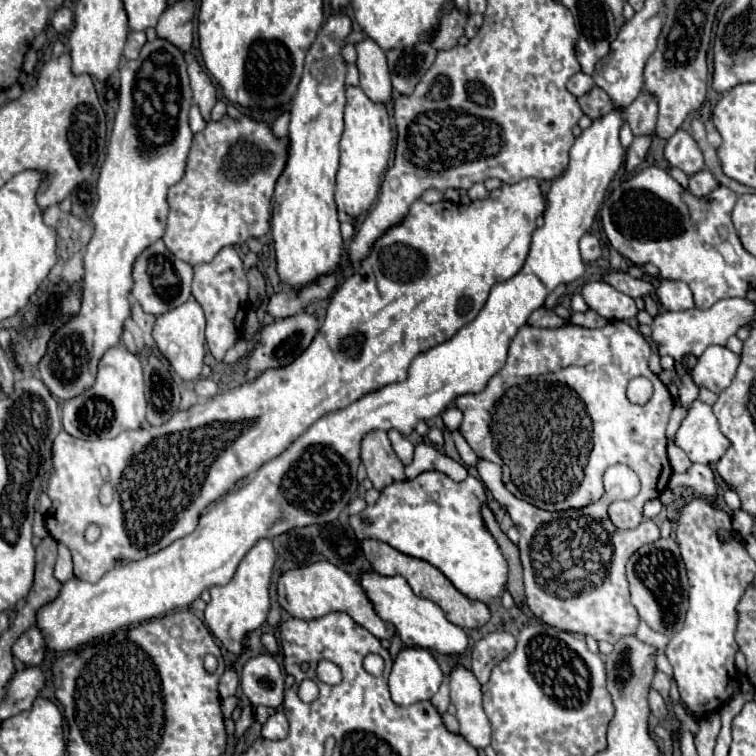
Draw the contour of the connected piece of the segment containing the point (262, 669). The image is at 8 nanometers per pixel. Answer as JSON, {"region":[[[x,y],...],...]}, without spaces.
{"region":[[[258,655],[248,659],[242,669],[240,685],[254,707],[280,707],[284,701],[284,675],[272,655]]]}

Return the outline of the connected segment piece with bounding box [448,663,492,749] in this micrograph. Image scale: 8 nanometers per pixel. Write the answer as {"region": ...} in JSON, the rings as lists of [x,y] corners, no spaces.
{"region":[[[456,663],[450,677],[448,677],[448,683],[450,683],[450,701],[454,703],[456,707],[456,719],[460,721],[460,735],[476,749],[484,749],[486,745],[490,745],[490,735],[492,735],[492,729],[490,729],[490,721],[488,717],[484,715],[484,709],[482,709],[482,685],[476,681],[476,675],[466,669],[464,665]]]}

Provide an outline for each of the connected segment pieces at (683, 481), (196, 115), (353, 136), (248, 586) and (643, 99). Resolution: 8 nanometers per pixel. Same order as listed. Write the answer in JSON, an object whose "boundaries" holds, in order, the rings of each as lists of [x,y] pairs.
{"boundaries":[[[[692,463],[692,467],[686,473],[670,479],[670,487],[678,487],[678,485],[692,487],[696,495],[702,495],[702,497],[710,497],[710,499],[718,497],[714,471],[710,465],[704,465],[704,463]]],[[[192,105],[192,109],[190,109],[190,129],[192,129],[194,133],[198,133],[198,131],[204,129],[204,127],[206,127],[206,121],[204,121],[204,117],[200,115],[198,105]]],[[[346,87],[344,133],[340,141],[340,173],[336,175],[336,205],[340,211],[358,217],[366,213],[378,197],[382,175],[388,167],[392,149],[392,129],[384,103],[368,99],[360,87]]],[[[260,539],[246,553],[246,557],[240,561],[240,565],[238,565],[230,583],[210,587],[212,601],[208,603],[208,607],[204,611],[204,621],[206,621],[208,629],[212,631],[212,635],[216,639],[220,639],[220,643],[230,653],[240,653],[244,637],[250,631],[260,628],[260,625],[264,625],[264,621],[266,621],[266,615],[268,615],[268,609],[270,609],[268,589],[270,589],[270,577],[272,577],[274,561],[276,561],[276,553],[274,553],[272,541],[270,539]]],[[[642,89],[636,101],[632,101],[632,105],[628,105],[624,113],[626,113],[626,121],[634,135],[654,133],[658,109],[656,109],[656,97],[652,97],[648,89]]]]}

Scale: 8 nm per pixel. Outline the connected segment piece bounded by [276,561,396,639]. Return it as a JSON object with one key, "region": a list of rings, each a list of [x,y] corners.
{"region":[[[318,561],[318,563],[312,563],[312,565],[300,567],[300,569],[284,571],[280,575],[280,579],[278,579],[276,589],[278,589],[280,607],[286,609],[292,617],[316,619],[316,617],[322,617],[322,615],[326,615],[330,611],[344,611],[356,623],[366,627],[378,639],[392,639],[392,635],[396,633],[390,623],[382,621],[374,613],[374,609],[372,609],[370,601],[366,599],[362,587],[348,573],[344,573],[342,569],[338,569],[336,565],[332,565],[328,561]]]}

